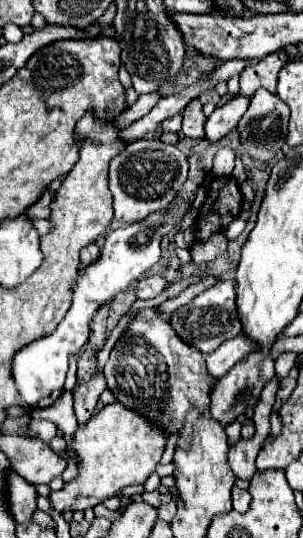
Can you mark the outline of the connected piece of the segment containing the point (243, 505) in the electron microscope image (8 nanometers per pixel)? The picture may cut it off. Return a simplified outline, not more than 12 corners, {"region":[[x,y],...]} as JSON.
{"region":[[233,487],[233,509],[245,513],[249,509],[247,489]]}

